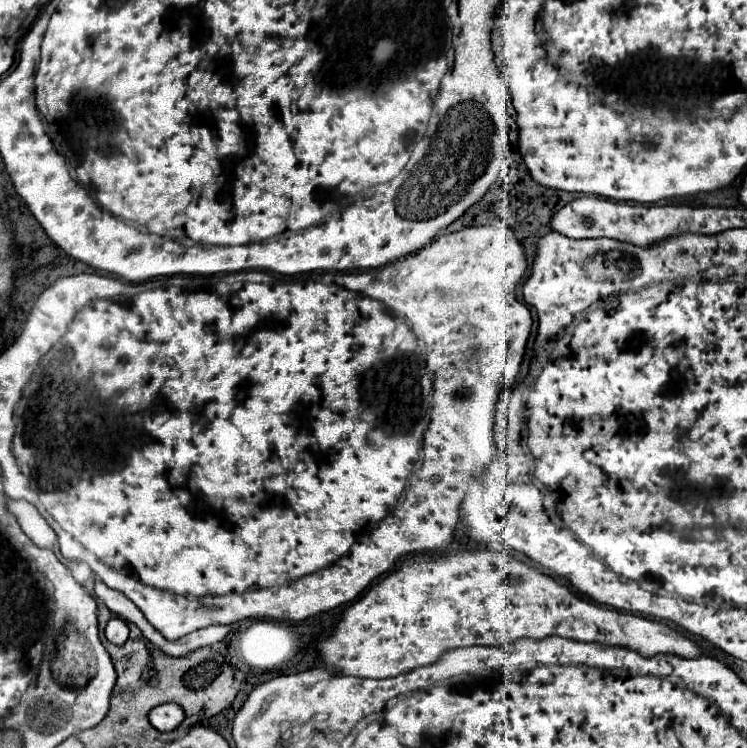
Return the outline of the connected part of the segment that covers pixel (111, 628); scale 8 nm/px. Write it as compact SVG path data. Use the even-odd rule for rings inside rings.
M113 617L113 619L109 619L109 623L105 627L105 635L107 635L107 639L111 643L123 645L127 641L127 637L129 637L129 627L127 627L127 623L123 619Z

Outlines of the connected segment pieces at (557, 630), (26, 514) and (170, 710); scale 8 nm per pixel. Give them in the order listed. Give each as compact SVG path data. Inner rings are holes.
M465 551L447 557L409 557L397 571L387 575L381 583L371 587L357 603L353 603L339 621L335 633L319 643L321 659L329 669L355 677L395 677L421 665L435 663L447 649L471 645L507 645L519 637L545 639L559 635L575 641L599 641L607 645L621 645L639 651L641 655L675 653L681 657L701 655L699 647L679 635L677 631L657 621L621 613L615 609L597 607L583 601L553 577L539 573L521 561L497 551Z
M9 501L7 503L9 511L13 515L17 515L21 529L25 531L25 535L39 547L45 549L53 549L57 545L57 535L55 531L47 525L47 521L41 517L41 513L27 501Z
M177 703L157 705L155 709L149 711L149 723L157 731L173 731L179 727L181 721L183 721L183 709Z

